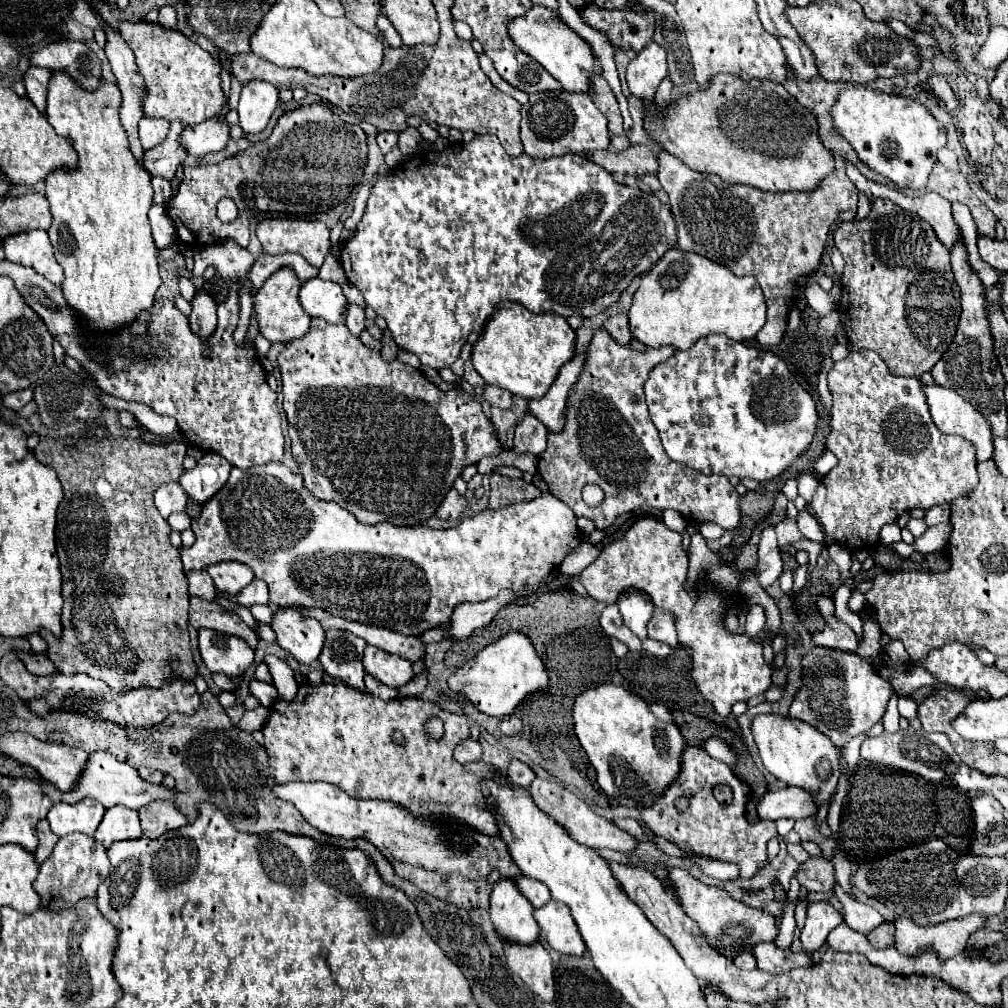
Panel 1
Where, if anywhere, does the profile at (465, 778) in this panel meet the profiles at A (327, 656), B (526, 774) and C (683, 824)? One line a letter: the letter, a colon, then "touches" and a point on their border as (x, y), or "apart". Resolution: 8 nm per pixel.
A: touches (351, 686)
B: touches (509, 778)
C: apart

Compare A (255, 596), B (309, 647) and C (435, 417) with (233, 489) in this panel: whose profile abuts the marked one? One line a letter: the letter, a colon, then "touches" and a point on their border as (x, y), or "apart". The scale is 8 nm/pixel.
A: touches (265, 587)
B: touches (282, 607)
C: touches (350, 511)

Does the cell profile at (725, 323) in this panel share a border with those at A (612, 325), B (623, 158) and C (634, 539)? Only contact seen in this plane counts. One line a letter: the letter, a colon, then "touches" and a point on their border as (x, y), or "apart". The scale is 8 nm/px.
A: touches (628, 324)
B: apart
C: apart

